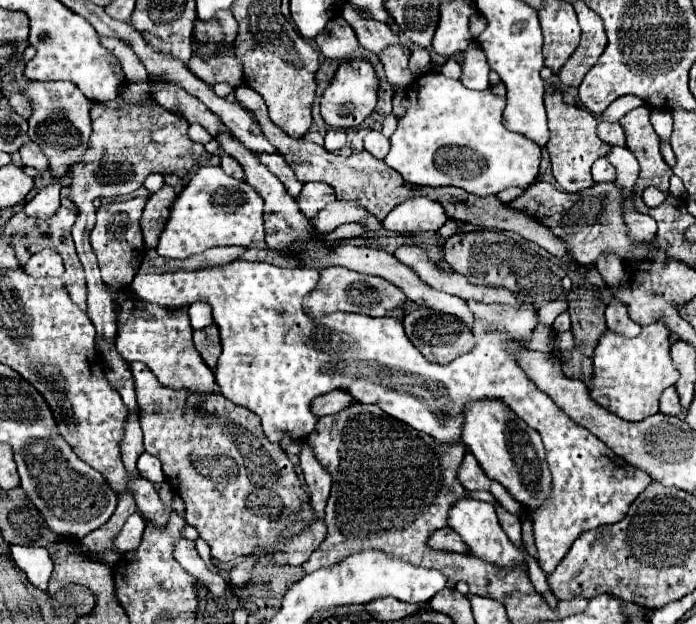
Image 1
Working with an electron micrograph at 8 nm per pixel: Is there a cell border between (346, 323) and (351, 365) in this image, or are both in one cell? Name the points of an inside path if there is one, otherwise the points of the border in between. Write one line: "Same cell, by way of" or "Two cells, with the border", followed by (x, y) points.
Same cell, by way of (351, 340)

